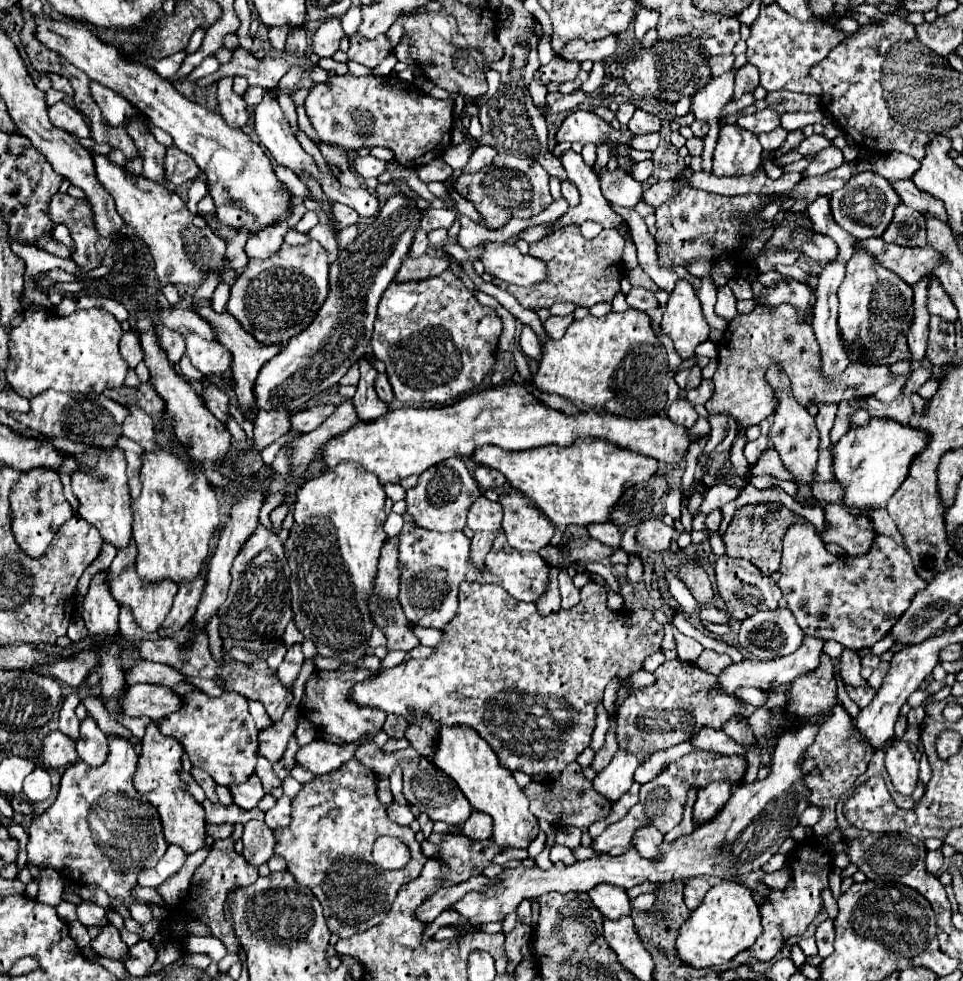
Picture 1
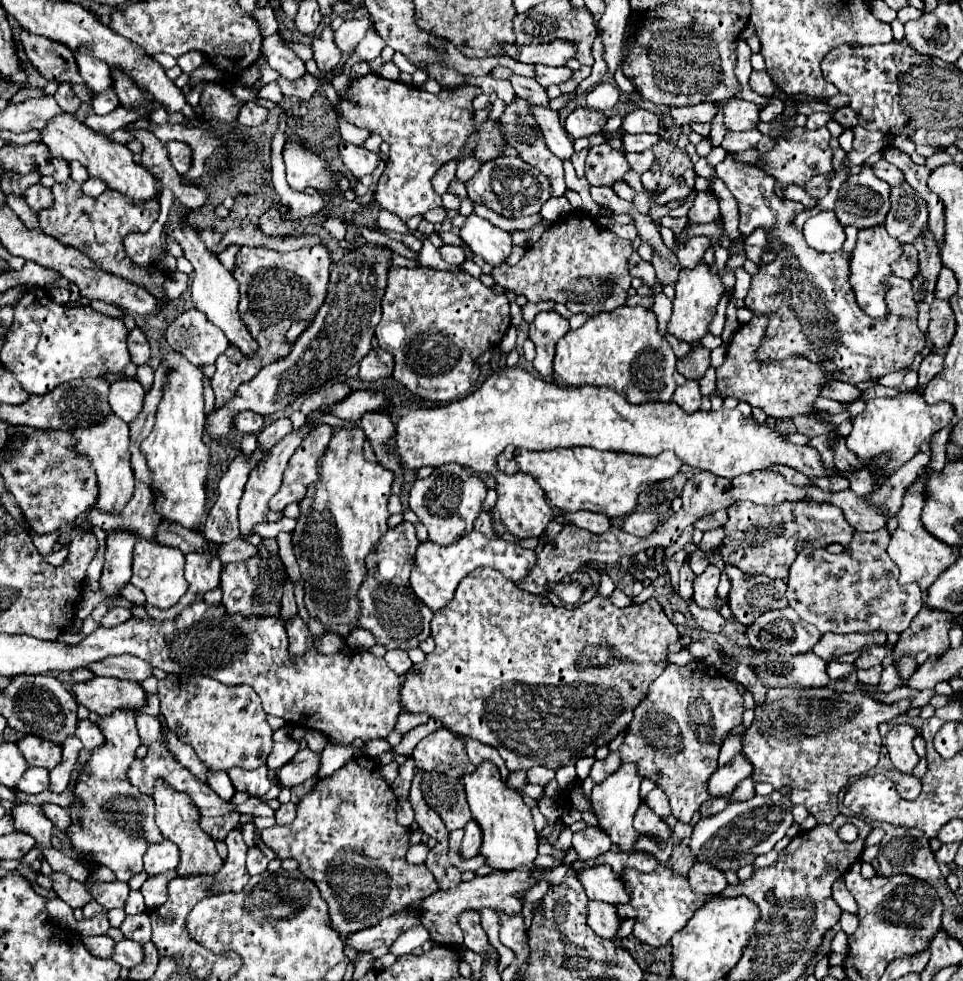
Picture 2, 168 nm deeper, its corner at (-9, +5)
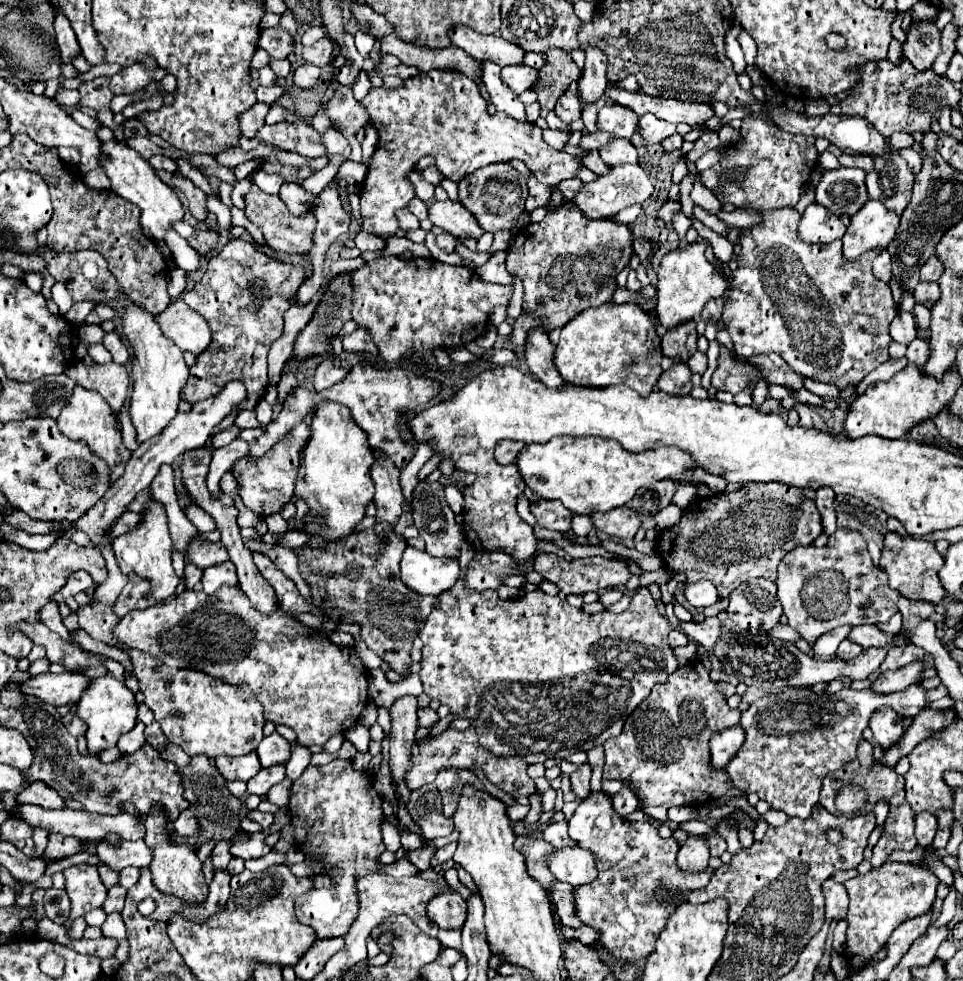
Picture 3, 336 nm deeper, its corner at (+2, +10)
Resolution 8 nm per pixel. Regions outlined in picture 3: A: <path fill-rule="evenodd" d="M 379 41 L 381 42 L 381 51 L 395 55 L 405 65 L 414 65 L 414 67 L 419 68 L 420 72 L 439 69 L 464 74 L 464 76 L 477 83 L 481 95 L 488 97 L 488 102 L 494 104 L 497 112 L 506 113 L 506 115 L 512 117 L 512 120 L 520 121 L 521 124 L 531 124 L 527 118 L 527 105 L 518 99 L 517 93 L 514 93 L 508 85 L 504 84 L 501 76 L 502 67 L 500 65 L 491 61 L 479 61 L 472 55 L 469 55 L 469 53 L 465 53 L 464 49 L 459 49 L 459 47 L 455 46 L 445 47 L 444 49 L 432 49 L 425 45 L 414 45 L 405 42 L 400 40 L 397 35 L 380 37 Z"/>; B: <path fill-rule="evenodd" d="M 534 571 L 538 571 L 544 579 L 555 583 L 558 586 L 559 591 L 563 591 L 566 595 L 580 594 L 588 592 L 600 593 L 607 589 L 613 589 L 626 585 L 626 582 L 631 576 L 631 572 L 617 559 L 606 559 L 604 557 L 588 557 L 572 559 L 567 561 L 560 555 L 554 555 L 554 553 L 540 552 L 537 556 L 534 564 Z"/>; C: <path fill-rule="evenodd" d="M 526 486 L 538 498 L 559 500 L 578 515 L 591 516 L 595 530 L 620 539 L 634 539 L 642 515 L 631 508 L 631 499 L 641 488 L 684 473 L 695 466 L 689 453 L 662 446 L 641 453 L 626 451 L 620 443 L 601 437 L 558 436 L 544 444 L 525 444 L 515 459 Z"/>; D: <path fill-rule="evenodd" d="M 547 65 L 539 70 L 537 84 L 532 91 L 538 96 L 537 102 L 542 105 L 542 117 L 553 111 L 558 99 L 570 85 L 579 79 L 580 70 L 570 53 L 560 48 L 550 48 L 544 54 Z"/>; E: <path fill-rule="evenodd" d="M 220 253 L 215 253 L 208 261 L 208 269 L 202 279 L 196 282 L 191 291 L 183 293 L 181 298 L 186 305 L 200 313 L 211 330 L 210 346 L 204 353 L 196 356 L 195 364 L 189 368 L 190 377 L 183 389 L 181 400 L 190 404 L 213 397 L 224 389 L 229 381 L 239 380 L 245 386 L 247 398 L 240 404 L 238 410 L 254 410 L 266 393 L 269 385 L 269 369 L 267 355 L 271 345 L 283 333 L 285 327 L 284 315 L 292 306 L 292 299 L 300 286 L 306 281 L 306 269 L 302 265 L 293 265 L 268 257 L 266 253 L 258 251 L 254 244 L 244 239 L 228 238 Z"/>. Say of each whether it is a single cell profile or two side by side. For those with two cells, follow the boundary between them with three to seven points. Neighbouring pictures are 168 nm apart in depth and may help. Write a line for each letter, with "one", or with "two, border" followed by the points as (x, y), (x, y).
A: two, border (483, 62), (481, 76), (488, 96)
B: one
C: two, border (629, 505), (616, 506), (605, 512), (596, 511), (591, 515)
D: one
E: one

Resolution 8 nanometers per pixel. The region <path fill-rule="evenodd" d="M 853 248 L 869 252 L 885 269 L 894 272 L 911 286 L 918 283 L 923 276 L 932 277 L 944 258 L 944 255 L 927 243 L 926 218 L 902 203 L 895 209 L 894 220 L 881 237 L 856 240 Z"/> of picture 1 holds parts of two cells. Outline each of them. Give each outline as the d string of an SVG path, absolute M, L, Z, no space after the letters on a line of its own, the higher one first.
M900 203L894 211L894 220L886 228L881 238L886 243L906 247L926 247L926 218L918 211Z
M881 237L856 240L853 248L869 252L885 269L894 272L911 286L918 283L923 276L932 277L944 258L931 245L906 247L886 243Z

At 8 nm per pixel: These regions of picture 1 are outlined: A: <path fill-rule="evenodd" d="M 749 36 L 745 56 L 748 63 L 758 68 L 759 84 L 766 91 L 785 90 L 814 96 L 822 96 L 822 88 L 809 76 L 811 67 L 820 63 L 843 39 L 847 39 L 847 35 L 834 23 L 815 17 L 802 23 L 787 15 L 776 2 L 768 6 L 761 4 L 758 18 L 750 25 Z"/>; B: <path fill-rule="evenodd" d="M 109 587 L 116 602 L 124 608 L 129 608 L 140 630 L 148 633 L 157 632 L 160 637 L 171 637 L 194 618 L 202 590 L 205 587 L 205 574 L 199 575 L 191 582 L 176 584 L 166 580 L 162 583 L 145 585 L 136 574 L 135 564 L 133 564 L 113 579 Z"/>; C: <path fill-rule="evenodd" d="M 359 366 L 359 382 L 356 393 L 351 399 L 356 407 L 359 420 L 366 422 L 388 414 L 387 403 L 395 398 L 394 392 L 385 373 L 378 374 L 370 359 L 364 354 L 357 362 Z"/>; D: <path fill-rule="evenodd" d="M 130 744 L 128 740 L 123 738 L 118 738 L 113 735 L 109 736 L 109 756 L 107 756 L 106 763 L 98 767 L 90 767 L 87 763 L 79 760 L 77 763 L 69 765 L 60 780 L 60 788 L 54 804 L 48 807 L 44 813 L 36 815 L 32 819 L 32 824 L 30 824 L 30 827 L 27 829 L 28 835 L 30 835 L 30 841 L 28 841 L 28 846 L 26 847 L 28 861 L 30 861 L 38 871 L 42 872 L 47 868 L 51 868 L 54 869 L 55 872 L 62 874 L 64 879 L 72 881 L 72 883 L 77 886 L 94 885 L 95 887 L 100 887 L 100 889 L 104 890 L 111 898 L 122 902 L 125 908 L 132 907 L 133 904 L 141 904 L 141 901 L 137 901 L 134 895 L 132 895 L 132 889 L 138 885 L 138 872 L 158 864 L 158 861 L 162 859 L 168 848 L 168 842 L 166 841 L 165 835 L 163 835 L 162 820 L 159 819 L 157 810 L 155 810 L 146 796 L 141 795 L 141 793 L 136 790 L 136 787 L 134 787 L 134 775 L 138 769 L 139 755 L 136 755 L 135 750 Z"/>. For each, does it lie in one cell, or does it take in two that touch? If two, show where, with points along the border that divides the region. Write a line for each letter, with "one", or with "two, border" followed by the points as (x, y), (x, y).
A: one
B: two, border (179, 584), (170, 604), (169, 613), (157, 631)
C: two, border (379, 374), (374, 379), (373, 388), (377, 396), (386, 404)
D: one

